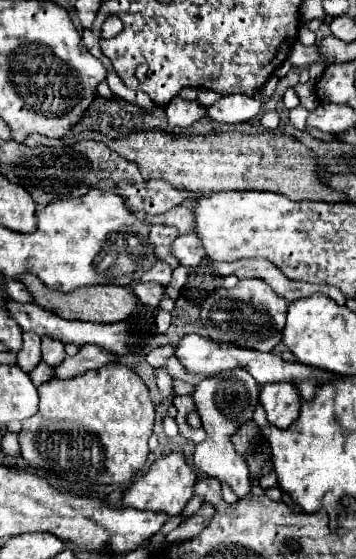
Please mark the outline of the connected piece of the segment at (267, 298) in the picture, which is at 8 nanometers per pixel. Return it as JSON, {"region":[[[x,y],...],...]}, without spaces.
{"region":[[[262,278],[240,280],[232,290],[218,288],[206,298],[206,302],[202,304],[200,320],[210,320],[210,322],[204,322],[204,326],[190,326],[190,322],[172,322],[172,326],[166,332],[166,338],[168,342],[176,344],[184,334],[198,332],[204,336],[212,336],[214,340],[236,342],[242,348],[272,352],[274,346],[280,344],[282,340],[286,310],[288,310],[288,300],[284,300],[284,296],[278,296]]]}

